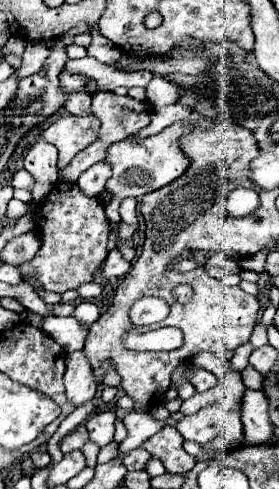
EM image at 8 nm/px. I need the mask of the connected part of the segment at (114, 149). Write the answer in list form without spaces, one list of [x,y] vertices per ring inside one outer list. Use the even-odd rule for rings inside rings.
[[[193,114],[184,121],[178,121],[170,127],[166,127],[162,133],[158,135],[152,135],[152,137],[146,137],[146,139],[140,139],[140,137],[128,137],[128,139],[122,139],[118,143],[112,143],[106,151],[106,157],[104,161],[110,163],[112,167],[112,175],[110,179],[106,181],[106,191],[112,193],[114,197],[110,203],[105,207],[105,213],[110,221],[116,223],[121,222],[119,214],[119,205],[124,197],[144,197],[146,193],[154,191],[154,189],[160,189],[164,185],[168,185],[170,181],[174,181],[176,177],[180,177],[186,167],[188,167],[188,157],[180,151],[178,147],[178,137],[182,133],[191,130],[192,124],[197,120],[205,119],[200,114]]]

